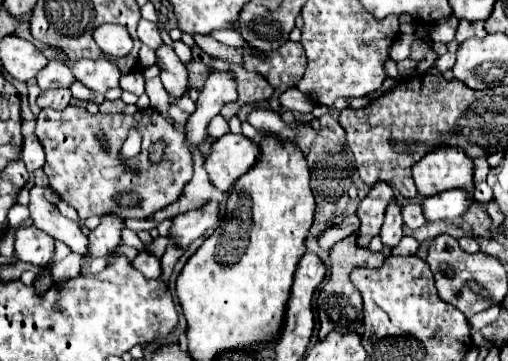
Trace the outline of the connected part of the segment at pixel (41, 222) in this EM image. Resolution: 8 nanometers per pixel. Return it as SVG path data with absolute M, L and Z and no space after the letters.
M34 186L30 190L30 218L34 220L34 226L50 234L52 238L64 242L72 252L84 254L88 238L80 232L80 224L64 218L56 206L52 206L44 198L44 188Z

